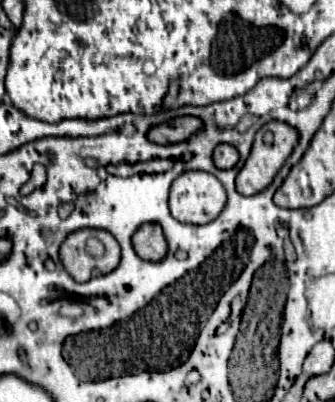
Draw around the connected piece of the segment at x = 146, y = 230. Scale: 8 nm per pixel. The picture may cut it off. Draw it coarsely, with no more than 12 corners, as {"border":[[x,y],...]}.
{"border":[[142,225],[132,237],[144,261],[162,261],[168,253],[160,225]]}

